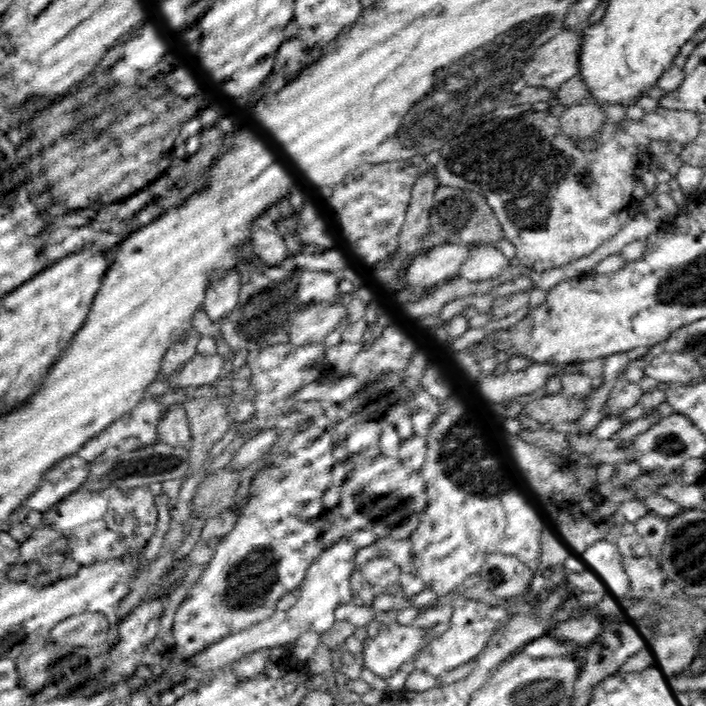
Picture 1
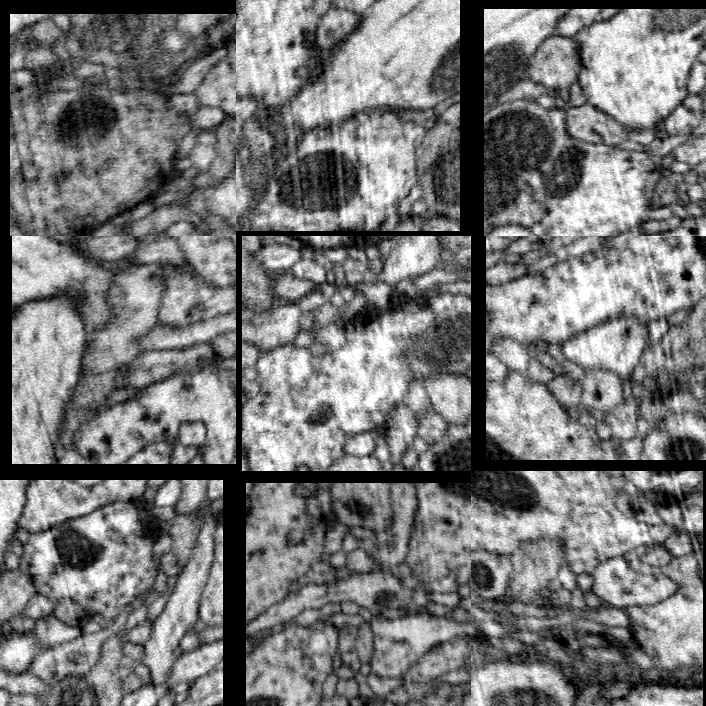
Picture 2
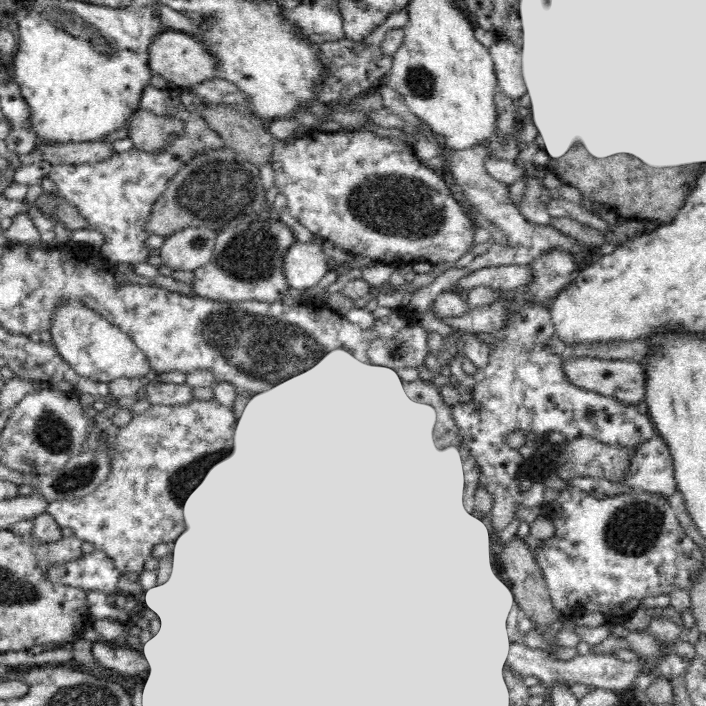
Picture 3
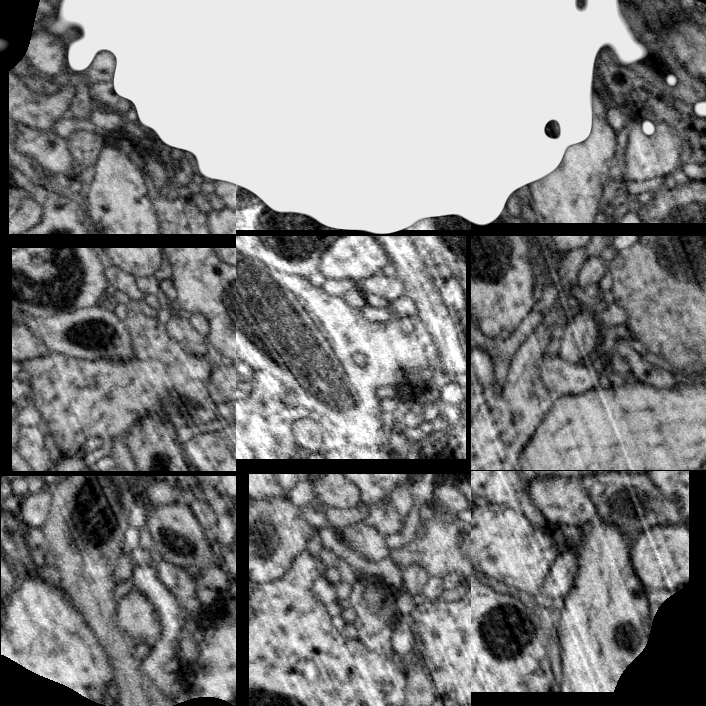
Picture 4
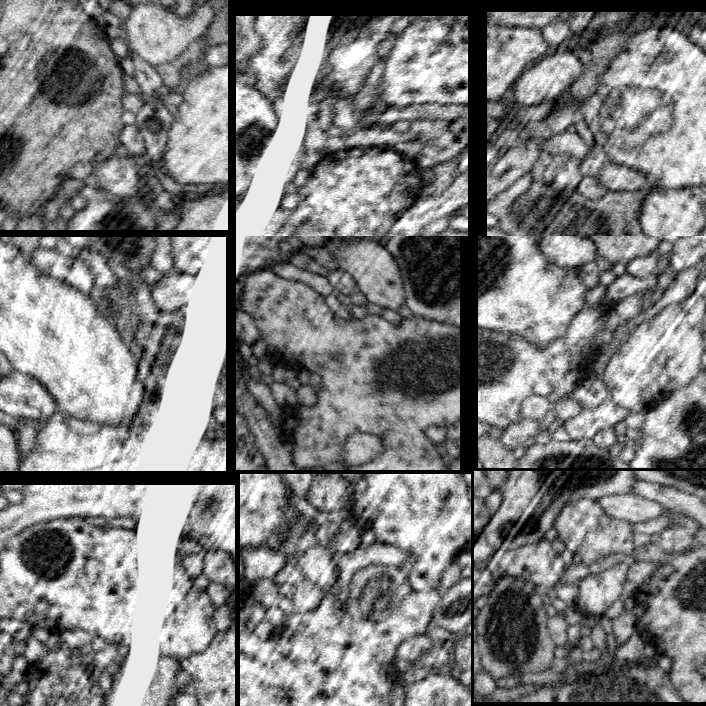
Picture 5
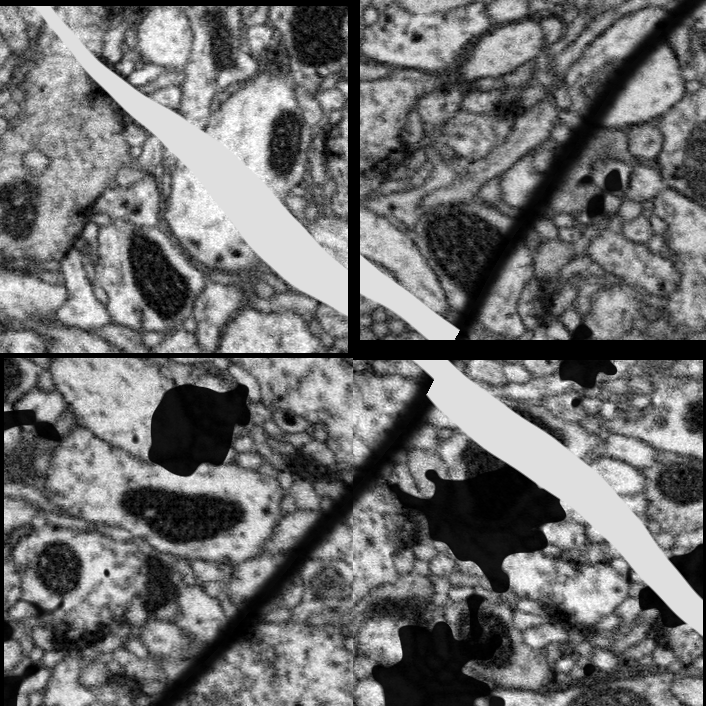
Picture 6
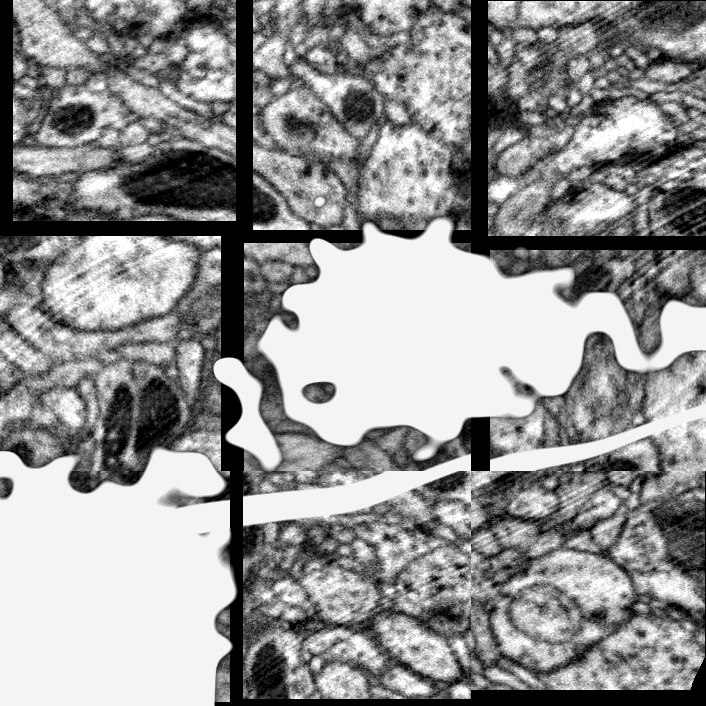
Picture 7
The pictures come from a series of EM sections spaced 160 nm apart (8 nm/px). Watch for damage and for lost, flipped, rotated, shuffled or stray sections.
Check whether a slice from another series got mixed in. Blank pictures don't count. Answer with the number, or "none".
none

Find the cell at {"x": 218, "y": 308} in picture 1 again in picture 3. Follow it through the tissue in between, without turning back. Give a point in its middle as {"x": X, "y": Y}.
{"x": 531, "y": 208}

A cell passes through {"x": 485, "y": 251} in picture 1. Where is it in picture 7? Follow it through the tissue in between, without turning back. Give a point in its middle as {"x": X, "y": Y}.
{"x": 535, "y": 503}

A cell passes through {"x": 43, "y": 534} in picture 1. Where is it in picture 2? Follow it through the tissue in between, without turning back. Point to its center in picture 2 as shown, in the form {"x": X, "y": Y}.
{"x": 9, "y": 596}

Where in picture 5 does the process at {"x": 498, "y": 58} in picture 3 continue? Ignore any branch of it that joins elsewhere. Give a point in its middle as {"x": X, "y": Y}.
{"x": 155, "y": 35}

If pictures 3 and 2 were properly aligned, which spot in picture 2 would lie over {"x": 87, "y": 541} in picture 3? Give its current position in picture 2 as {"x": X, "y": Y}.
{"x": 626, "y": 559}

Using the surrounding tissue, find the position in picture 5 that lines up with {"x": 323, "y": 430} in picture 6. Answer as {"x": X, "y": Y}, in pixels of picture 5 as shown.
{"x": 323, "y": 384}

